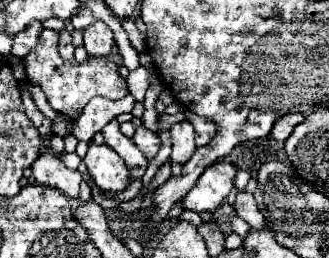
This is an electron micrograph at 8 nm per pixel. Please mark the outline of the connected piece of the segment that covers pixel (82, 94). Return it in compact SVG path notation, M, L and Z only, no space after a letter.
M44 29L38 37L36 47L26 55L26 75L30 81L36 81L42 91L48 97L48 103L52 105L54 111L68 115L72 121L82 113L84 105L96 97L104 95L110 99L120 99L128 93L126 81L118 75L118 65L106 57L90 57L84 63L78 61L66 61L58 53L58 31L54 29Z

